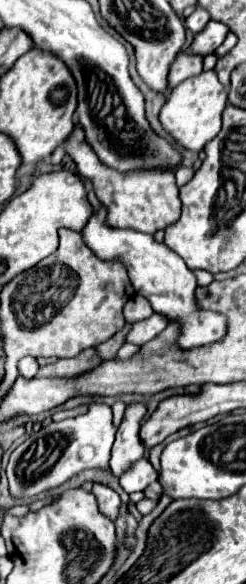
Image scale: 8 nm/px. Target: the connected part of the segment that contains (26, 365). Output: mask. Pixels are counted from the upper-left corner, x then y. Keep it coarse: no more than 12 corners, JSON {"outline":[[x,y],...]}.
{"outline":[[30,356],[18,362],[20,376],[34,378],[38,362]]}

